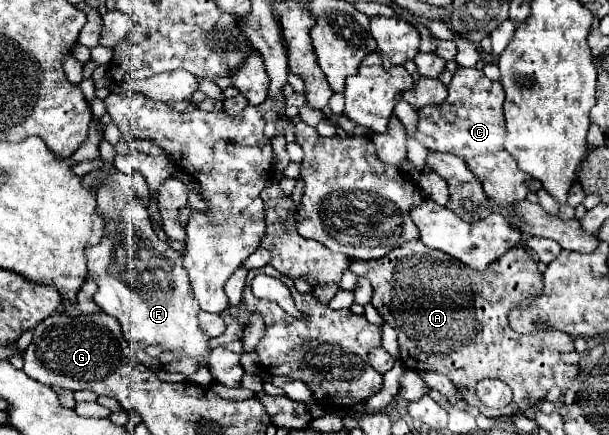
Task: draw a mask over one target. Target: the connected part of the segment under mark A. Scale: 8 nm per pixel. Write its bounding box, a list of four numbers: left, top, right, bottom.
[350,239,580,407]

